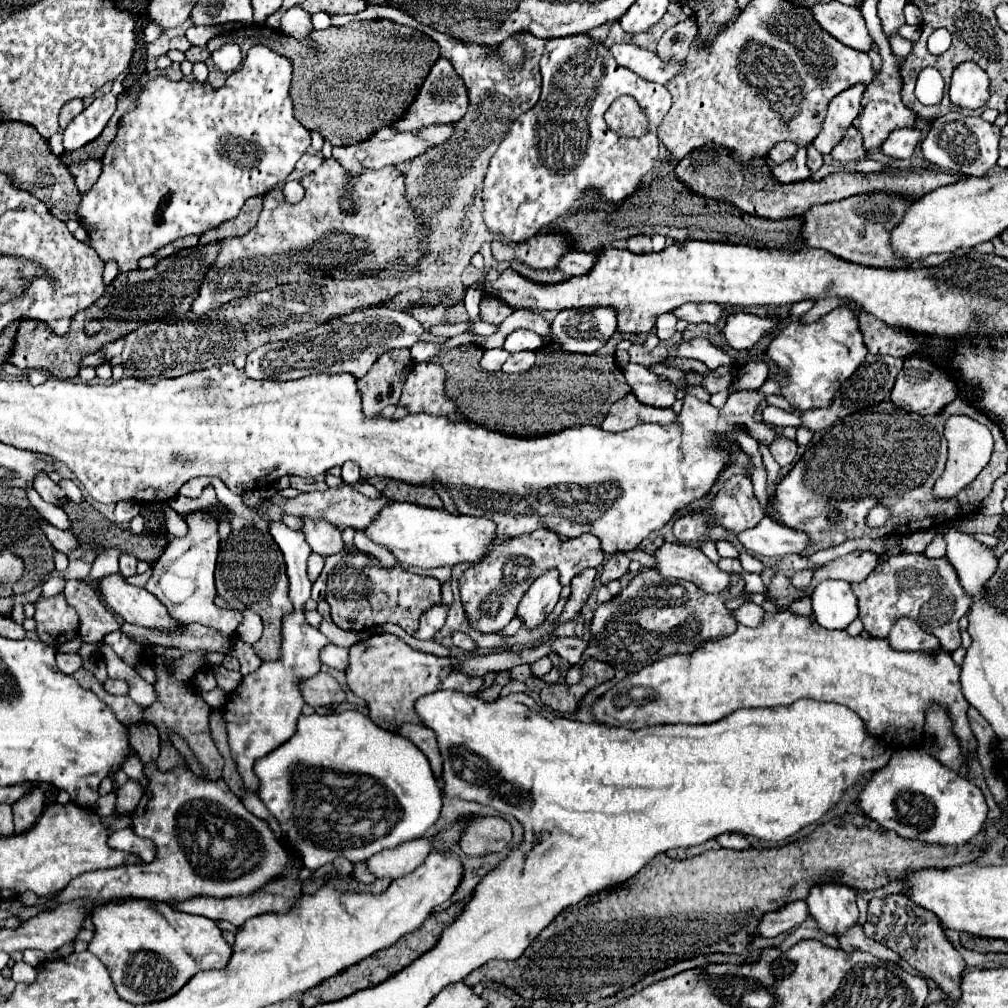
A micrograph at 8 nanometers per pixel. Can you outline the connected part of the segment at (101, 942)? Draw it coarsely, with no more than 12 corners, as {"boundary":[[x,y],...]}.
{"boundary":[[109,902],[89,952],[131,1004],[167,1000],[233,952],[213,920]]}

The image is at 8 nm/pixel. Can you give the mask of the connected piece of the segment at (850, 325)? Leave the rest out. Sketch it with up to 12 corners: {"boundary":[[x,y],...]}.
{"boundary":[[837,308],[791,322],[767,354],[799,410],[831,404],[867,348]]}

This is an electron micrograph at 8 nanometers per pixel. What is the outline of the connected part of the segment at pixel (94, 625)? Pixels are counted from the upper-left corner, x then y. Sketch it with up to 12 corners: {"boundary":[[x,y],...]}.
{"boundary":[[67,580],[63,594],[81,616],[83,642],[99,644],[119,630],[87,580]]}

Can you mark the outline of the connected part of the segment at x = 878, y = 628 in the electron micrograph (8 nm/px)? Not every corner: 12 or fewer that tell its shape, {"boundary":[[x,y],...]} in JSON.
{"boundary":[[889,556],[853,584],[859,618],[887,638],[913,618],[947,652],[967,612],[945,558]]}

